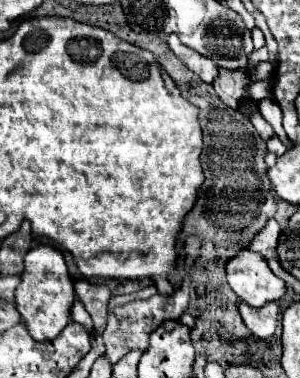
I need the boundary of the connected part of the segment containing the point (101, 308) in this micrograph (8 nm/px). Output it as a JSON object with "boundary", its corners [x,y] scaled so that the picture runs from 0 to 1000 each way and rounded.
{"boundary":[[[253,741],[247,751],[260,794],[280,804],[287,825],[313,847],[313,873],[333,884],[353,862],[353,825],[360,825],[360,794],[373,788],[373,772],[353,751],[307,751],[293,741]]]}

